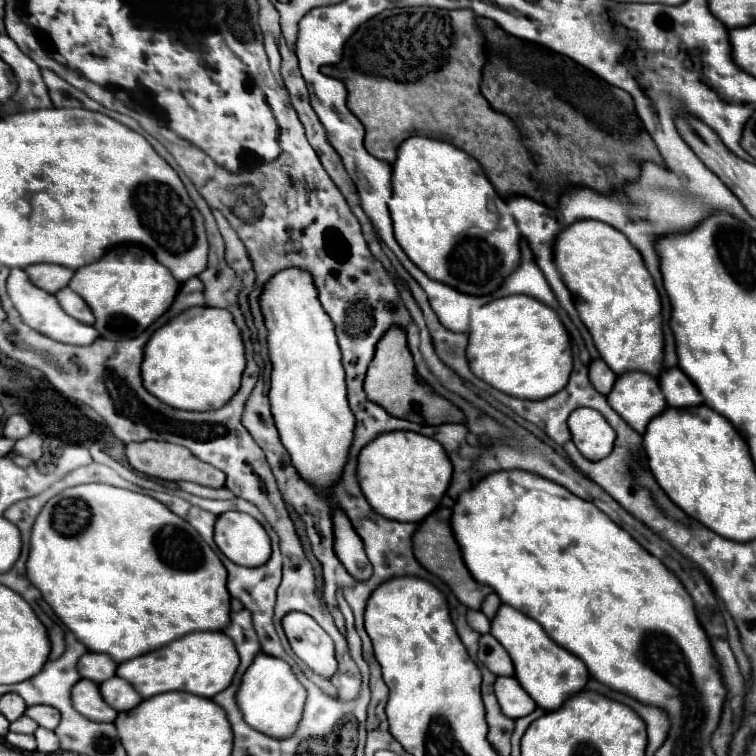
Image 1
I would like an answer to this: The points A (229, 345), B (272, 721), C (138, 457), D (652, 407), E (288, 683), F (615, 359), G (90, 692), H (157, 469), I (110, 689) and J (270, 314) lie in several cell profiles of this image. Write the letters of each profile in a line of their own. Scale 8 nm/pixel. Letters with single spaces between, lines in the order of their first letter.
A
B E
C H
D
F
G
I
J

